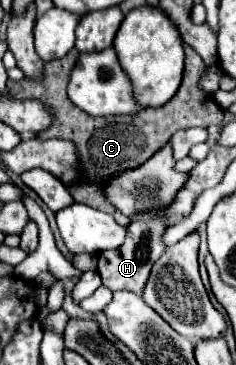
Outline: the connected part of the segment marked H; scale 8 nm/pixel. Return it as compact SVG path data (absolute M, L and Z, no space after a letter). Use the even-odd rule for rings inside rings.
M140 214L134 216L128 224L128 238L126 242L116 250L106 250L98 254L98 274L102 278L102 284L110 290L132 290L136 294L142 294L144 282L148 280L152 264L162 256L164 244L160 242L166 224L164 214Z

